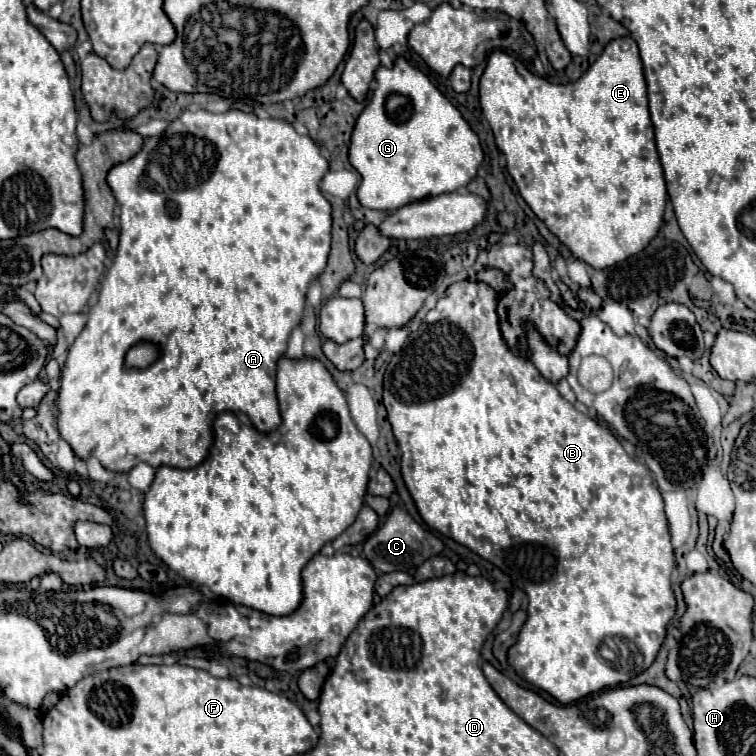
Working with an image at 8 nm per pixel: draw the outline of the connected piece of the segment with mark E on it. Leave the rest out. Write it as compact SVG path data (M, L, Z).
M618 37L618 39L610 41L604 47L602 55L594 61L594 65L576 83L568 83L568 85L548 83L546 79L532 75L526 69L526 65L522 61L518 61L514 55L508 55L506 51L494 51L490 55L486 71L480 79L480 105L482 105L482 115L486 117L486 121L492 127L498 149L506 155L506 169L512 175L514 183L518 185L520 195L530 205L530 209L548 225L548 229L572 251L572 255L576 259L592 265L594 269L604 269L604 267L616 265L616 263L640 253L656 237L656 233L660 231L660 225L662 225L668 193L666 193L666 181L664 181L660 157L658 157L656 143L654 143L654 127L652 127L652 119L650 119L650 111L648 111L648 95L646 95L646 81L644 81L644 73L642 73L642 61L638 55L638 45L632 37Z

